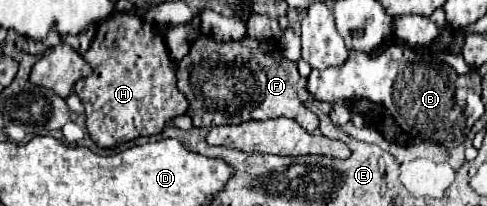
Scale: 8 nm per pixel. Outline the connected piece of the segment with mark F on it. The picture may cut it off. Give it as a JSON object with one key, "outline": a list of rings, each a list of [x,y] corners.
{"outline":[[[198,37],[186,57],[176,67],[178,89],[188,99],[186,115],[196,127],[214,125],[238,125],[250,119],[296,119],[302,129],[314,133],[318,129],[318,117],[304,107],[298,91],[306,87],[306,79],[300,77],[296,63],[288,61],[278,45],[278,51],[270,49],[262,41],[246,37],[242,41],[218,43],[212,37]]]}

